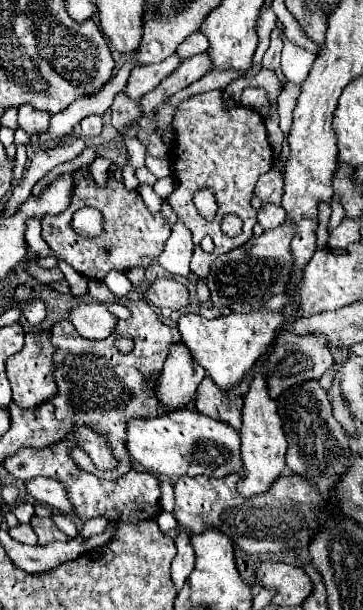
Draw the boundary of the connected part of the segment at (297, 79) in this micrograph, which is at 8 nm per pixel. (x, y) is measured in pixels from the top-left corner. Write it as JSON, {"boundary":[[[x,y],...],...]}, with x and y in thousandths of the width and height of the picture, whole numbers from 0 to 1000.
{"boundary":[[[780,62],[780,92],[774,92],[774,115],[785,121],[785,128],[796,134],[813,134],[813,138],[829,138],[851,115],[857,115],[857,105],[868,98],[868,89],[857,85],[840,85],[835,79],[791,69]]]}

